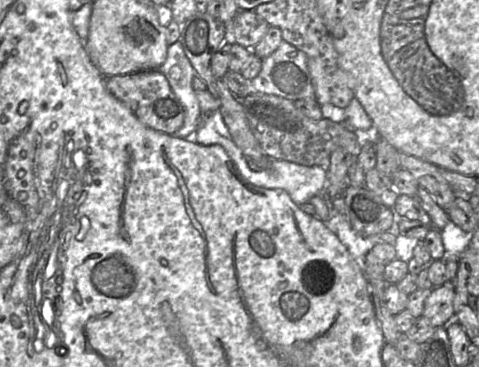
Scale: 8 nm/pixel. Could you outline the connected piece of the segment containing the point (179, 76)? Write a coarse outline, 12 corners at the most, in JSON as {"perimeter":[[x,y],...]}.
{"perimeter":[[180,41],[158,70],[184,109],[178,132],[196,130],[202,112],[192,85],[196,71]]}

